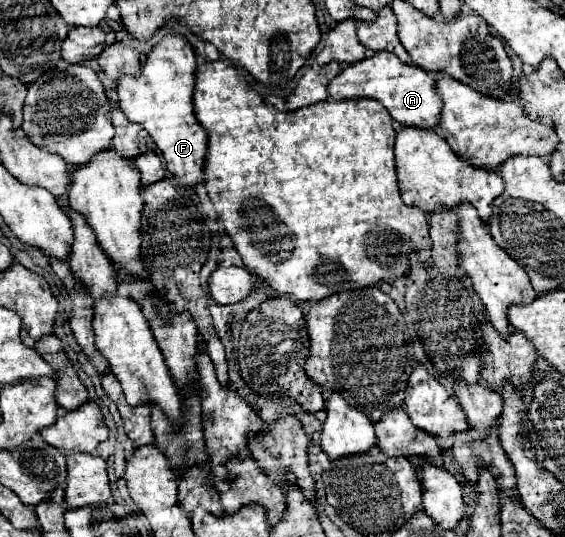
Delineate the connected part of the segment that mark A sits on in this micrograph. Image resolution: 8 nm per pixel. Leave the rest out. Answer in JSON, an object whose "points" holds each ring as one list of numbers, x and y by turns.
{"points":[[375,52,373,56,367,56,355,64,343,66,339,76,329,82,327,92,335,100,375,98,389,110,393,120,407,126,433,128,441,112,441,102,435,94,435,74,423,70,421,66,405,64,391,52]]}

